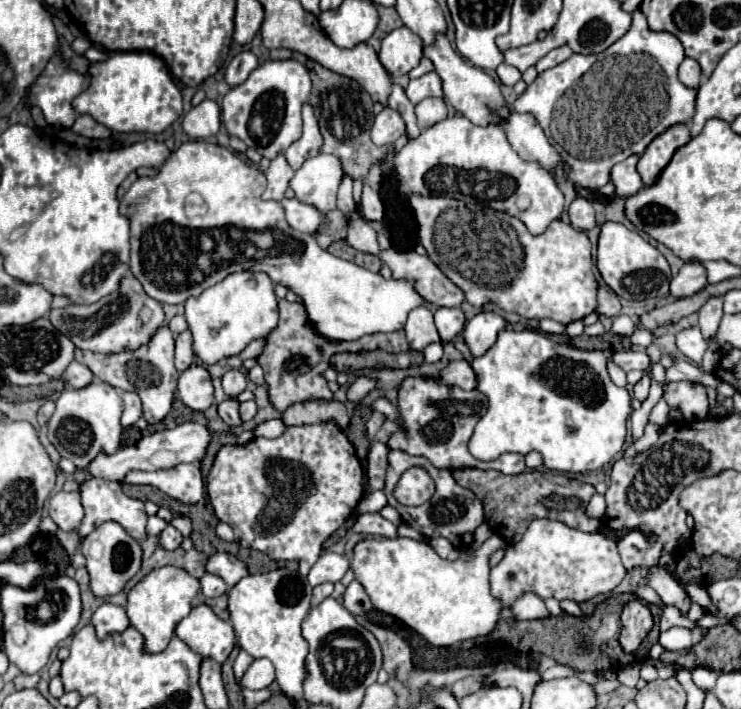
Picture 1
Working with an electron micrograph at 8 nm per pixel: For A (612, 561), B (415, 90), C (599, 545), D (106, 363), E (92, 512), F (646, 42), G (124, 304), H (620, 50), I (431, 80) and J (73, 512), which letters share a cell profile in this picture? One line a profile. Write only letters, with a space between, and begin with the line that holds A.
A C
B I
D
E
F H
G
J

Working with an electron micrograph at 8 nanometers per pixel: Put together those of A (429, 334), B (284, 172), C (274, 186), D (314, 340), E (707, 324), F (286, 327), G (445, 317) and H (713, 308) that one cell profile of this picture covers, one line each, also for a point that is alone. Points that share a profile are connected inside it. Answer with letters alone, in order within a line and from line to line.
A
B C
D F
E H
G

